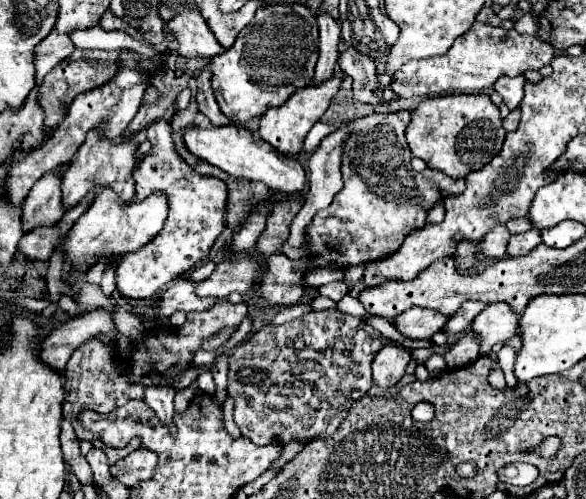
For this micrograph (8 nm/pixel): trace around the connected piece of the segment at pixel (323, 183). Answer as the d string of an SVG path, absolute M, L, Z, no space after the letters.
M338 128L334 134L326 136L320 146L314 150L314 154L310 156L308 160L308 168L310 168L310 174L308 174L308 194L306 194L306 200L300 208L300 212L294 216L292 220L292 226L290 226L290 238L288 238L288 244L294 246L294 248L302 248L304 244L304 234L306 234L306 226L310 224L312 216L322 210L322 208L328 208L334 200L334 196L342 190L342 174L340 174L340 164L342 164L342 146L346 142L346 138L350 136L350 130L346 128Z

